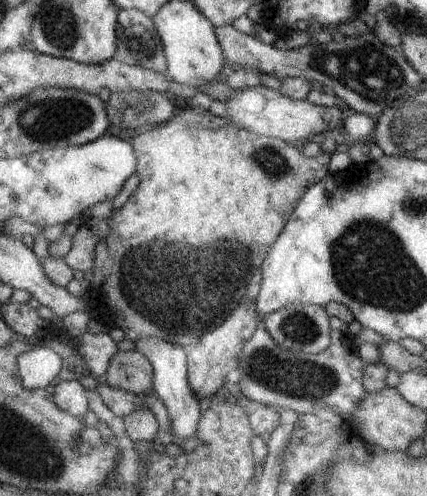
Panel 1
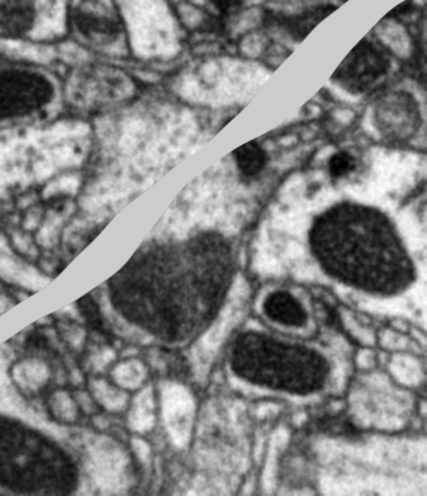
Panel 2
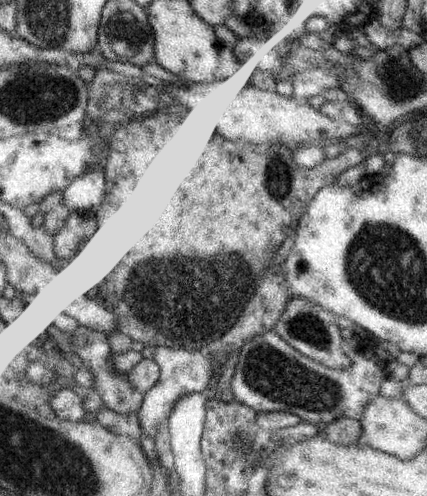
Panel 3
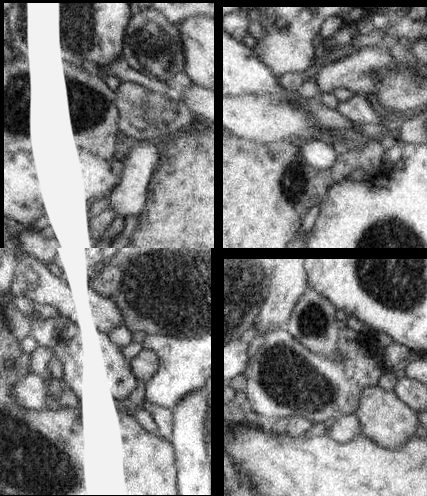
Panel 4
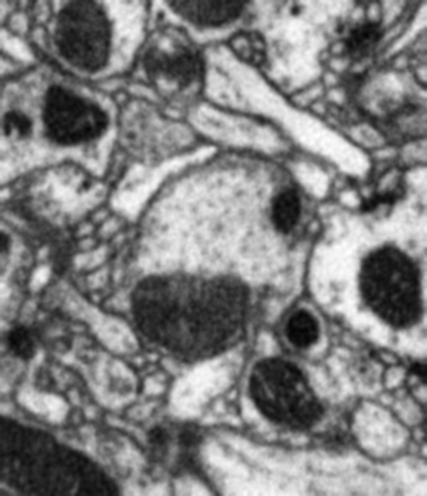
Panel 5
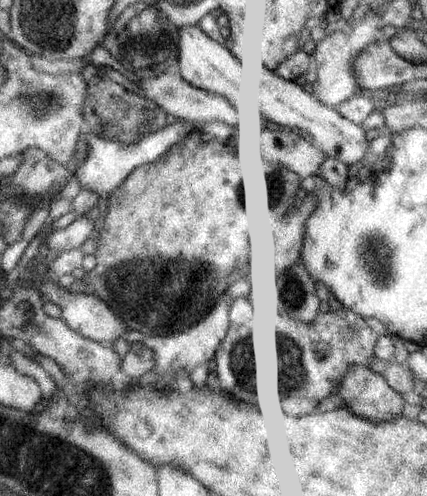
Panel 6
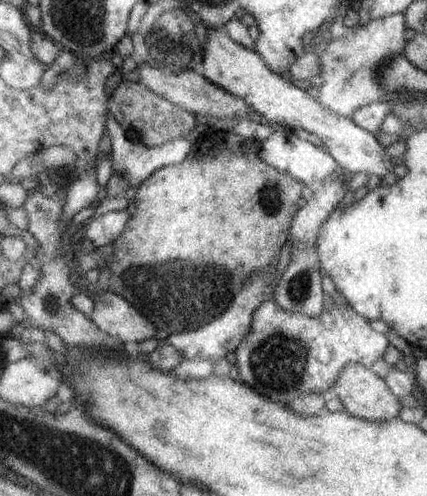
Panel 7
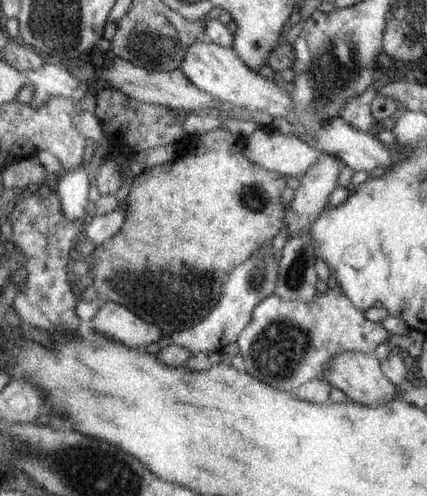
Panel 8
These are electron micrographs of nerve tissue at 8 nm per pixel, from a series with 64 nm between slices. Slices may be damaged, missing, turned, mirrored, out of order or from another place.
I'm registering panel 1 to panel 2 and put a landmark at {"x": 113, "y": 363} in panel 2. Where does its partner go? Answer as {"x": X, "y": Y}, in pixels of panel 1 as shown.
{"x": 117, "y": 358}

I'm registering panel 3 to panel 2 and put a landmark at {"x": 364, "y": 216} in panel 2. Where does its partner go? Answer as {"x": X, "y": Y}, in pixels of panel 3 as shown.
{"x": 391, "y": 238}

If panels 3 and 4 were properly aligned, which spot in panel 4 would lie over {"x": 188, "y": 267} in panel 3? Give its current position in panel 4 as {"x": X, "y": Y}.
{"x": 191, "y": 256}

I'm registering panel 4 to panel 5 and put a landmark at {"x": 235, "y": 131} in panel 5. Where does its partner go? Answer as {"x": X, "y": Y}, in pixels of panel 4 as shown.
{"x": 233, "y": 113}

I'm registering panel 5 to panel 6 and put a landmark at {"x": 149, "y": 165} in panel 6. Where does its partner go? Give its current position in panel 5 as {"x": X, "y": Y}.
{"x": 178, "y": 185}

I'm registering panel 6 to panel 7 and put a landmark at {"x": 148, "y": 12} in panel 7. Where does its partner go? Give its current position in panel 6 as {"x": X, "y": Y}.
{"x": 124, "y": 13}

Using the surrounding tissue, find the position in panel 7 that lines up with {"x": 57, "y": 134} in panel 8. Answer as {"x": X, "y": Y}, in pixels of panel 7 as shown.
{"x": 72, "y": 125}

